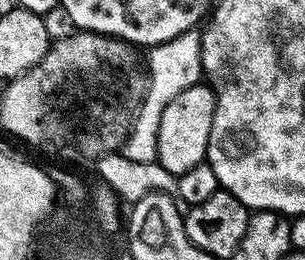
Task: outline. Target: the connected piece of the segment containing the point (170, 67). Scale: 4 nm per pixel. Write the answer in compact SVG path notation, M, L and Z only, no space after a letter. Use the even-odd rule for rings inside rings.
M191 30L172 38L163 44L153 45L150 52L150 72L148 68L148 79L144 84L144 91L140 96L140 103L136 108L136 115L133 117L130 126L130 135L126 137L120 152L132 159L134 162L152 163L158 158L158 135L160 134L160 118L164 118L164 110L180 90L188 90L188 86L199 83L203 79L202 59L200 58L200 46L202 45L201 35L197 31Z

